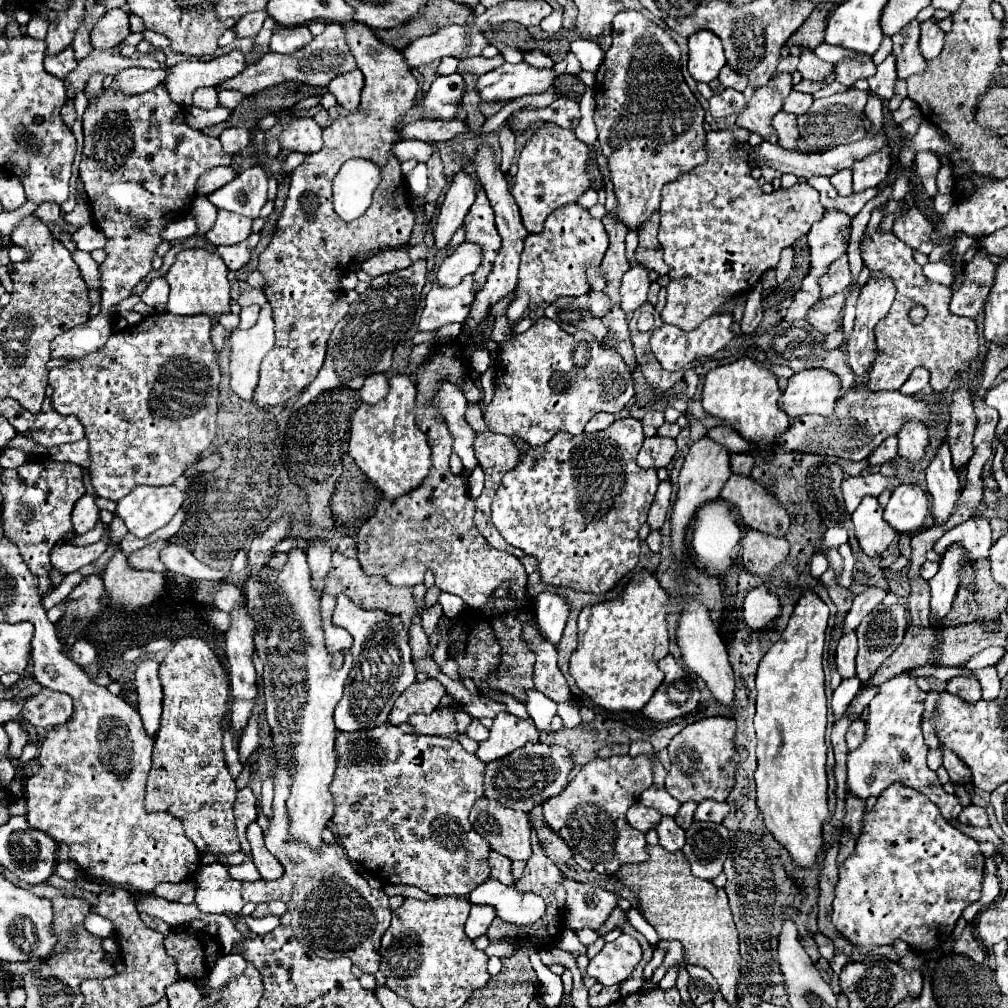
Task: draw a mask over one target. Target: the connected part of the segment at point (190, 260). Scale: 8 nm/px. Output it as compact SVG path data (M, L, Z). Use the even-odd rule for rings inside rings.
M193 248L183 250L177 254L175 264L167 272L167 280L171 286L167 312L171 314L207 314L213 322L217 322L217 316L229 312L229 280L227 280L227 266L221 260L221 256L213 250Z

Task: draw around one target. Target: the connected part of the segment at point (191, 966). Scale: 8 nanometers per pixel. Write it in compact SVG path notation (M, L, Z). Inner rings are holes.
M189 924L171 928L171 932L165 936L165 948L167 954L177 960L179 976L193 982L205 978L219 956L223 956L219 938L203 930L195 930Z

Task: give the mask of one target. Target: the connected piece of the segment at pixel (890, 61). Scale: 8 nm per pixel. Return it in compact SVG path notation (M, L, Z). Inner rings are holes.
M889 54L879 66L875 76L869 78L869 90L879 96L883 102L889 102L891 96L895 94L895 80L897 80L897 72L895 72L895 56Z

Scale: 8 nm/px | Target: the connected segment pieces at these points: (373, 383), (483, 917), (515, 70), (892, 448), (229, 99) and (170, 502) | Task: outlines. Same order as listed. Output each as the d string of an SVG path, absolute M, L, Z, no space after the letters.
M385 374L369 376L363 384L363 388L359 390L361 400L367 404L375 404L375 402L383 400L383 396L387 396L387 392L389 392L389 378Z
M471 906L471 914L465 922L465 934L475 940L479 936L485 936L491 922L495 918L495 912L491 906Z
M527 62L503 64L497 70L483 74L477 82L477 90L483 100L515 100L525 94L541 94L555 86L557 74L553 68L535 68Z
M889 436L875 448L875 452L867 460L871 466L881 466L881 464L893 460L895 456L897 456L897 436Z
M217 88L217 100L219 100L219 106L223 108L229 108L229 110L235 110L235 106L245 98L245 94L237 92L237 90L227 90L227 88Z
M137 486L117 502L117 514L139 538L169 524L181 508L183 492L175 486Z

